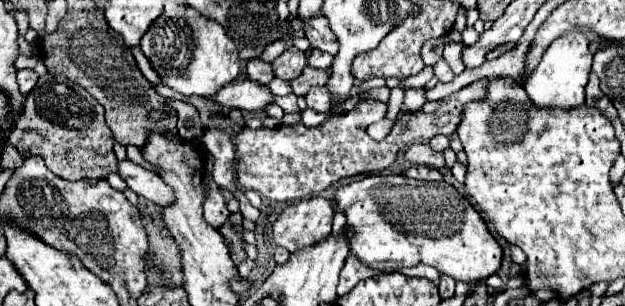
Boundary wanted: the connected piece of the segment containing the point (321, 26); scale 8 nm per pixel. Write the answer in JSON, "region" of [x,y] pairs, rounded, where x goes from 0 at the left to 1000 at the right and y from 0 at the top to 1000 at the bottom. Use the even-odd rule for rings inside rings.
{"region":[[[517,52],[494,65],[494,78],[488,85],[488,118],[498,137],[498,157],[510,157],[533,183],[542,170],[542,137],[539,137],[533,98],[526,92],[523,59],[517,59]]]}

